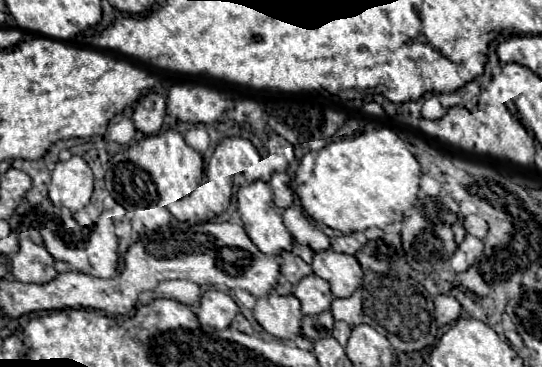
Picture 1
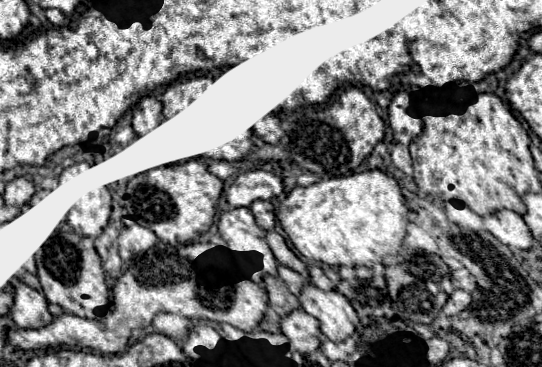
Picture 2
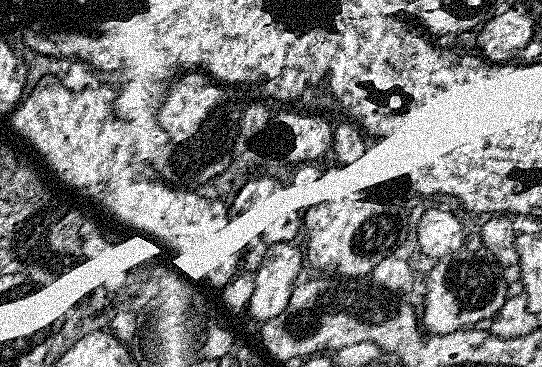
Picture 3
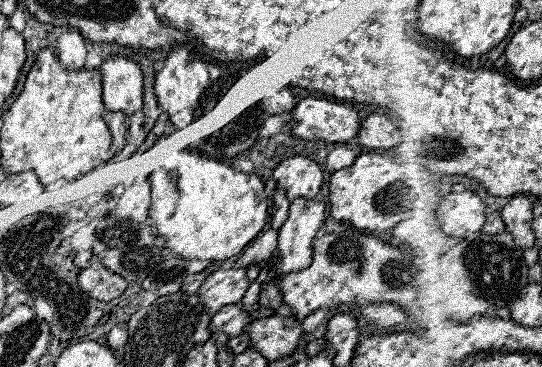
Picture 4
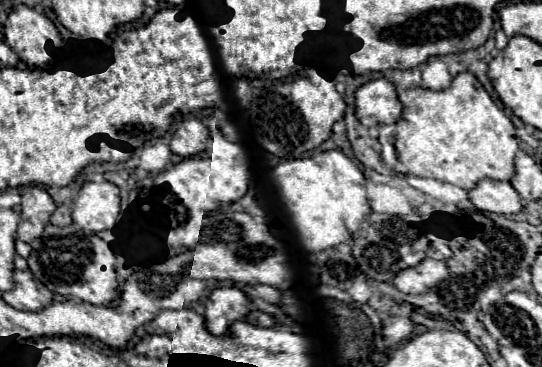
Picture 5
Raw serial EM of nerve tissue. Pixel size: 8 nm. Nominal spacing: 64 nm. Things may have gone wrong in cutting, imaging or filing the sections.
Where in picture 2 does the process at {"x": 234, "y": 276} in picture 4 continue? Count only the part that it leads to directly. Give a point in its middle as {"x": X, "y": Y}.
{"x": 337, "y": 318}

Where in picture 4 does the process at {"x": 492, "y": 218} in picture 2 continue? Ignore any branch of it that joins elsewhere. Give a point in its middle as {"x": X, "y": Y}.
{"x": 22, "y": 190}

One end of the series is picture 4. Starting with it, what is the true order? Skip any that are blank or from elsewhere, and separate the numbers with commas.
4, 5, 3, 1, 2

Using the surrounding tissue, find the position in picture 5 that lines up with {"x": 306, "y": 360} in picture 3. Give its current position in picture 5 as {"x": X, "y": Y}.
{"x": 239, "y": 288}

